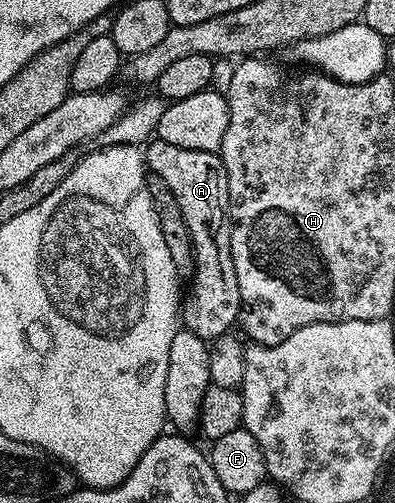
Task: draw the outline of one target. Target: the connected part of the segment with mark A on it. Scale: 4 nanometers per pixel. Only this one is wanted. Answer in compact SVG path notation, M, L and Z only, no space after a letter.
M156 138L147 145L146 168L155 179L166 182L192 235L196 269L192 272L192 289L189 292L187 289L182 296L183 327L205 342L214 341L227 333L240 315L240 291L232 261L232 221L228 215L228 179L224 164L215 152L186 150Z

